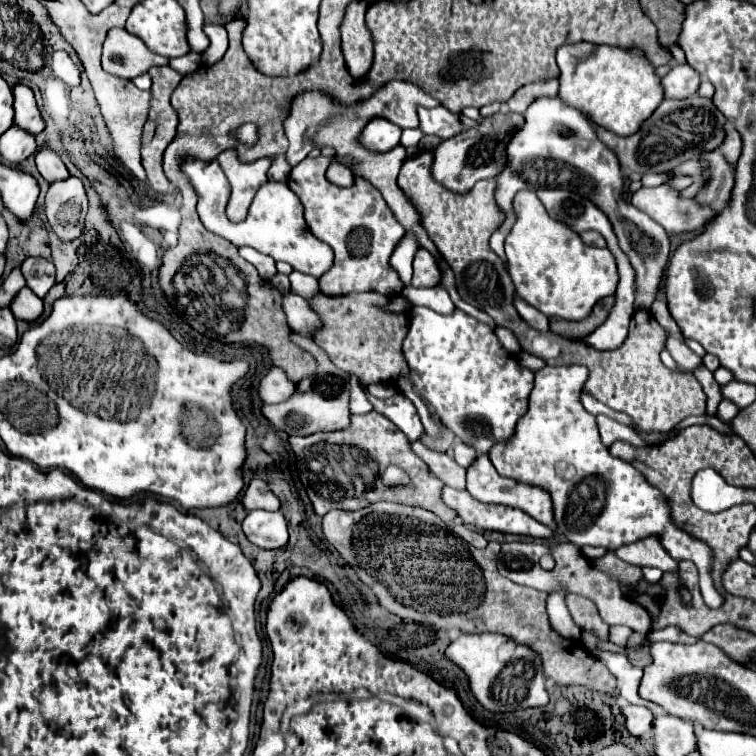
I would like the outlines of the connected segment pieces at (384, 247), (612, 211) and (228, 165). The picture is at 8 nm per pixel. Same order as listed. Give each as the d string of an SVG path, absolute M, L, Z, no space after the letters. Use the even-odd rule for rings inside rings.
M307 157L289 173L289 187L305 207L305 221L309 231L331 245L335 251L335 265L321 279L319 287L325 295L347 295L351 291L379 291L383 295L399 295L403 283L389 267L389 255L397 241L405 235L395 221L391 209L381 193L365 179L355 179L353 187L337 187L325 179L327 165L339 157Z
M537 97L529 109L525 111L525 123L511 135L509 143L507 143L507 165L503 167L501 175L495 177L495 201L497 207L501 209L503 215L509 215L513 211L513 199L521 189L569 189L569 191L577 191L577 189L585 189L585 197L591 199L593 203L597 203L597 207L601 207L601 211L605 211L605 215L609 217L613 231L619 239L619 247L627 253L627 257L631 259L631 265L637 273L635 279L635 307L637 309L649 309L657 287L661 285L661 277L663 277L663 269L667 267L669 261L669 237L665 233L665 229L655 223L647 213L639 211L637 207L633 207L629 201L625 201L623 195L623 173L619 167L619 161L615 157L613 151L609 151L595 135L595 129L591 127L589 121L585 121L585 115L567 105L561 97Z
M225 151L217 155L217 163L221 163L221 169L225 171L225 177L231 185L231 197L227 203L227 219L237 223L243 221L247 215L247 207L261 187L261 183L267 181L267 169L269 159L257 159L253 163L239 163L237 155L233 151Z

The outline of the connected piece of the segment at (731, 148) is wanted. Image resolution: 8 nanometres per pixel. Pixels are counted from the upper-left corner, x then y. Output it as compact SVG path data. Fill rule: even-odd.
M727 129L725 143L721 145L721 151L723 151L723 155L727 157L727 161L731 165L737 163L739 155L741 155L741 137L739 137L739 133L735 129Z

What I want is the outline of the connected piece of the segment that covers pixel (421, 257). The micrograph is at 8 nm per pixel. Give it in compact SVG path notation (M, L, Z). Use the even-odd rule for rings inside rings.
M417 249L415 259L413 259L413 287L435 287L439 285L439 269L433 261L433 257L429 255L429 251L425 249Z

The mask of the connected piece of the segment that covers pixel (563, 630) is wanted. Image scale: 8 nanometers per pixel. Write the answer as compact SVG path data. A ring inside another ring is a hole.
M551 593L549 601L547 601L547 613L549 613L549 621L551 627L565 639L573 639L579 641L581 639L581 631L579 627L573 623L567 607L565 607L565 593Z

